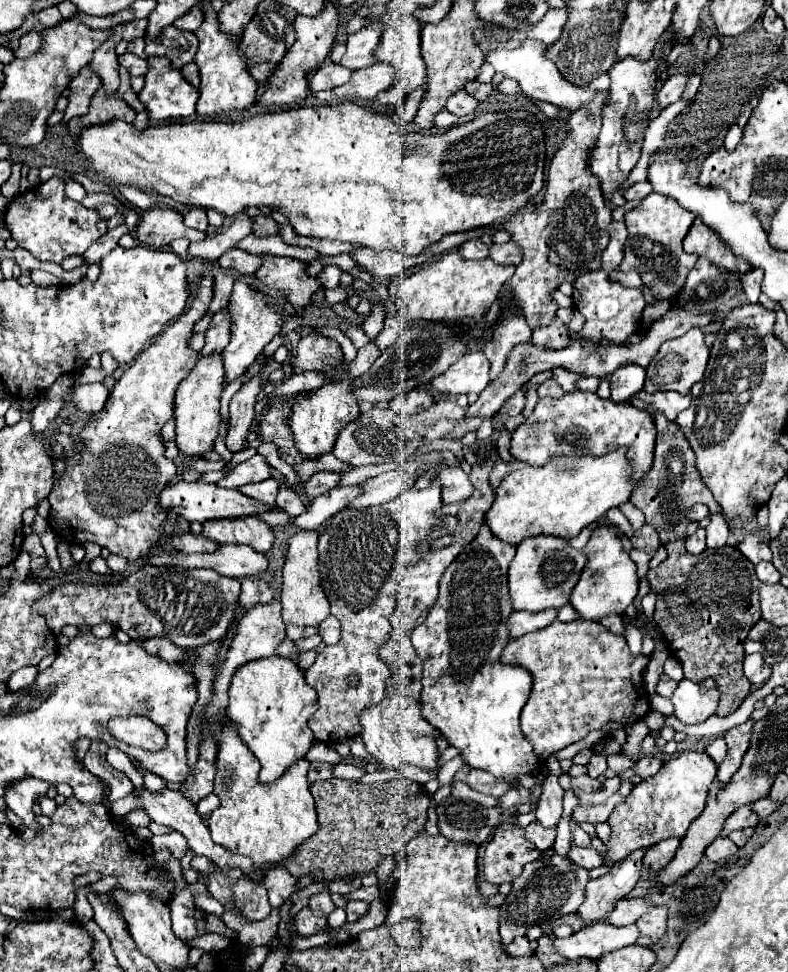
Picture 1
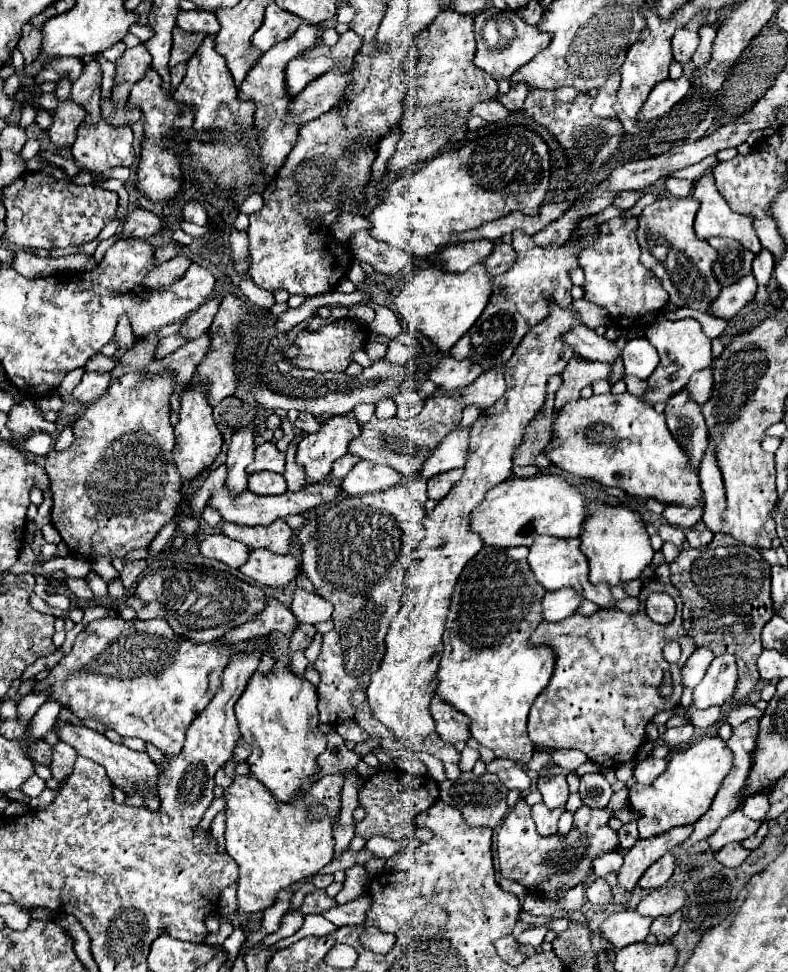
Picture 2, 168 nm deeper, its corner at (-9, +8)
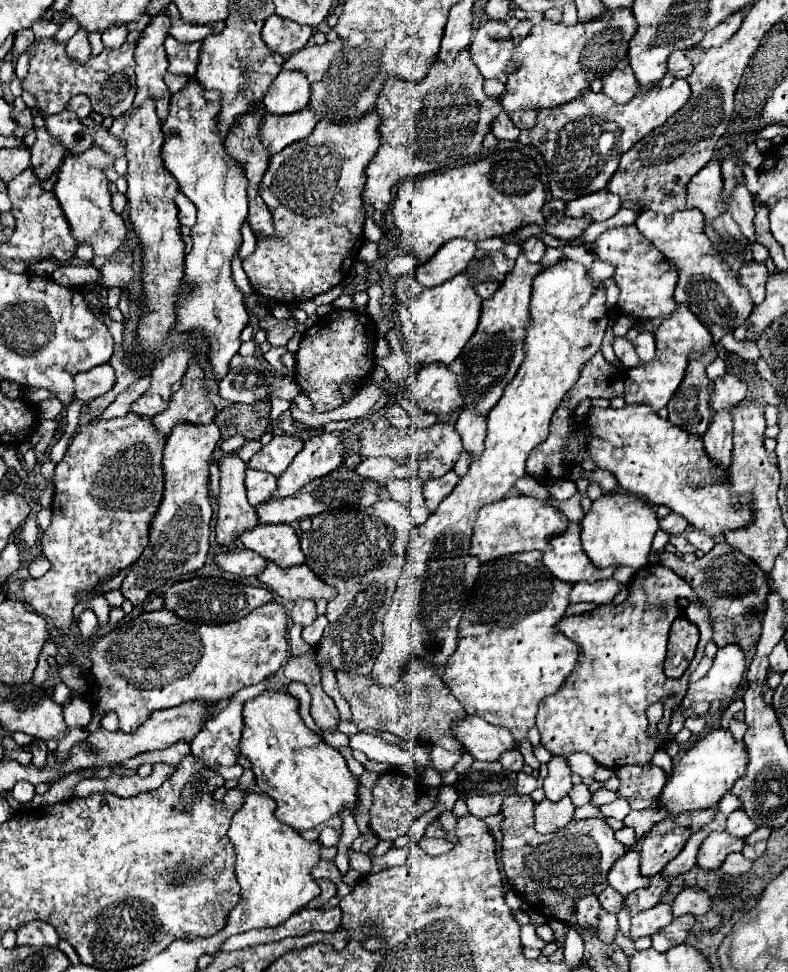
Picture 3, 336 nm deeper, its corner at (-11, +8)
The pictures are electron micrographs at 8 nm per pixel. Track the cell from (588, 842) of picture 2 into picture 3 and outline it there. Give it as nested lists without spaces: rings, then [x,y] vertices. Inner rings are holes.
[[[530,795],[506,797],[502,805],[504,839],[500,853],[504,853],[504,873],[510,887],[516,889],[532,911],[568,925],[596,927],[602,939],[614,941],[618,921],[616,915],[600,907],[598,891],[606,885],[610,863],[614,863],[626,847],[616,841],[604,817],[570,821],[562,831],[540,835],[534,828],[534,807]]]

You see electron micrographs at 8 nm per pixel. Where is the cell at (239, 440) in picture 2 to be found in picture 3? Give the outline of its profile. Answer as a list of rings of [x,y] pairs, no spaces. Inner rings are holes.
[[[228,453],[220,461],[220,495],[218,495],[218,523],[216,543],[232,547],[234,539],[258,525],[258,515],[246,499],[246,469],[248,465],[238,453]]]

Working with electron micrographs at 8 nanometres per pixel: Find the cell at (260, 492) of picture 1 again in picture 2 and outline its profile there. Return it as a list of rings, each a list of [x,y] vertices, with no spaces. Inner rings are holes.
[[[270,471],[248,475],[248,489],[254,491],[256,495],[280,495],[288,491],[284,475],[276,475]]]

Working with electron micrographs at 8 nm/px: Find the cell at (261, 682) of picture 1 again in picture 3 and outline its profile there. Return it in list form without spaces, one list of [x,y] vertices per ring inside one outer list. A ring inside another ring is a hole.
[[[264,691],[262,695],[244,703],[242,715],[244,733],[240,741],[240,753],[252,763],[258,787],[276,801],[276,817],[282,823],[294,827],[296,831],[304,831],[328,821],[332,815],[338,815],[346,805],[356,807],[358,779],[350,773],[342,753],[326,745],[318,735],[314,735],[314,731],[304,725],[300,717],[300,701],[296,697],[288,695],[286,691]]]

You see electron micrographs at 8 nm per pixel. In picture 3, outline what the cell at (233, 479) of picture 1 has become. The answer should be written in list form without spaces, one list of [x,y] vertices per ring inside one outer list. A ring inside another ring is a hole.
[[[288,435],[274,437],[268,445],[264,445],[250,461],[248,467],[268,471],[272,475],[282,475],[288,467],[288,463],[296,457],[296,453],[302,449],[302,439],[294,439]]]

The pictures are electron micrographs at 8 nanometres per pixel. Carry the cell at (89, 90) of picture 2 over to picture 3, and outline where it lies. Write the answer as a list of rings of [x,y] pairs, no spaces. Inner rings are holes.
[[[64,109],[58,115],[46,117],[46,127],[52,131],[56,139],[62,139],[62,145],[66,147],[68,155],[70,151],[86,151],[86,147],[92,145],[90,131],[78,119],[78,115],[68,109]]]

